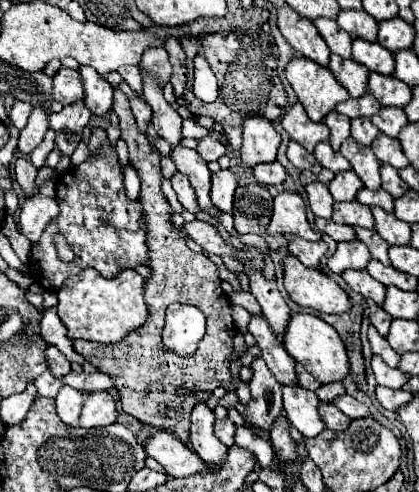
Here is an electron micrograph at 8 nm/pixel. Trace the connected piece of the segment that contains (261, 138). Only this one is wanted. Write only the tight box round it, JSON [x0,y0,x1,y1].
[240,117,282,167]

